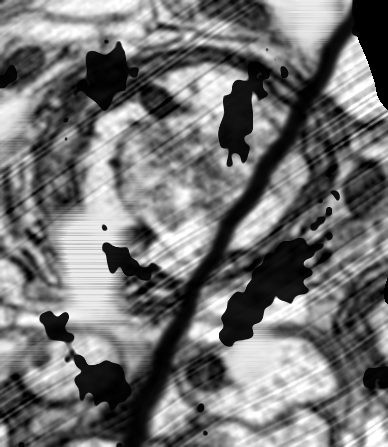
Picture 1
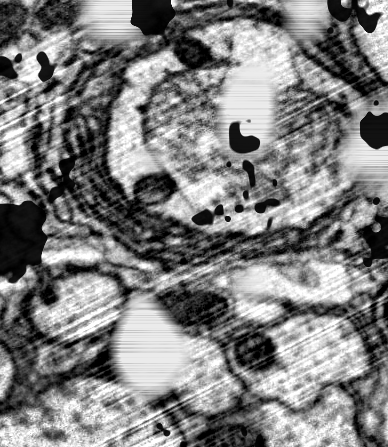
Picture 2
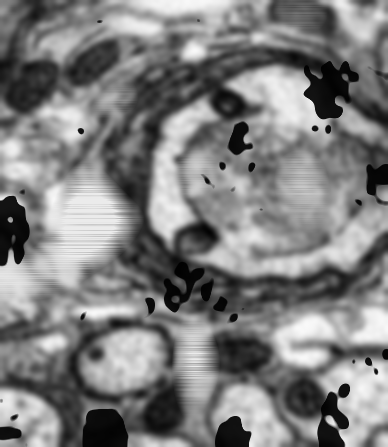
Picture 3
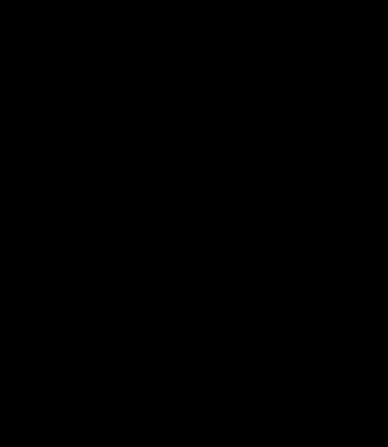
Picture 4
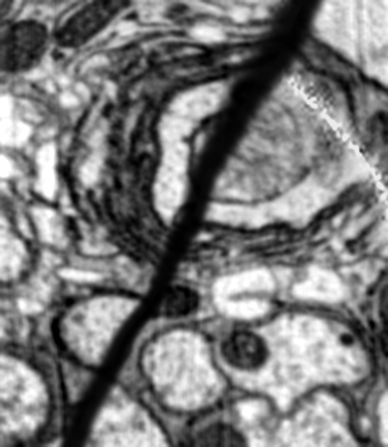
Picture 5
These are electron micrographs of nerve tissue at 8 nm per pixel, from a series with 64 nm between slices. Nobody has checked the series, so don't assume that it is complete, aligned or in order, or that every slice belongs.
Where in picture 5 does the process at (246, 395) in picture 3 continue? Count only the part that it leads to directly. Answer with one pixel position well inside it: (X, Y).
(180, 365)

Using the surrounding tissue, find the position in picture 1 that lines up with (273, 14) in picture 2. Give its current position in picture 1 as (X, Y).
(236, 56)

